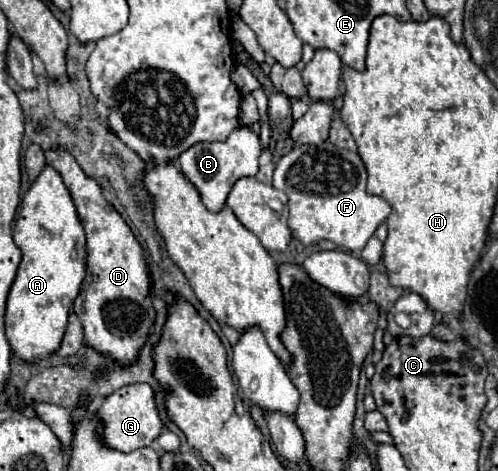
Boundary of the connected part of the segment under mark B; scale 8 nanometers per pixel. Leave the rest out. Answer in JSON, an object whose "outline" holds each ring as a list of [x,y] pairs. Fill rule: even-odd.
{"outline":[[[239,127],[229,135],[229,139],[225,143],[197,143],[191,149],[187,149],[185,153],[181,153],[177,161],[179,161],[181,173],[199,191],[203,205],[209,211],[217,213],[223,209],[225,199],[237,179],[257,175],[259,155],[261,155],[259,137],[249,127]]]}

